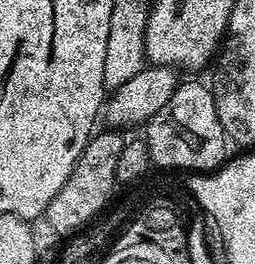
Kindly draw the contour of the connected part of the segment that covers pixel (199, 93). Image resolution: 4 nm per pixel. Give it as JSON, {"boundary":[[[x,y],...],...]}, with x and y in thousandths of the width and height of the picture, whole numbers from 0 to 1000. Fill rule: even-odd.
{"boundary":[[[776,303],[702,314],[698,337],[659,371],[655,394],[631,417],[612,417],[604,443],[569,473],[565,527],[580,553],[592,625],[635,636],[733,636],[745,659],[820,659],[843,636],[867,636],[894,602],[886,557],[894,534],[886,496],[863,477],[863,432],[847,432],[839,352]]]}

